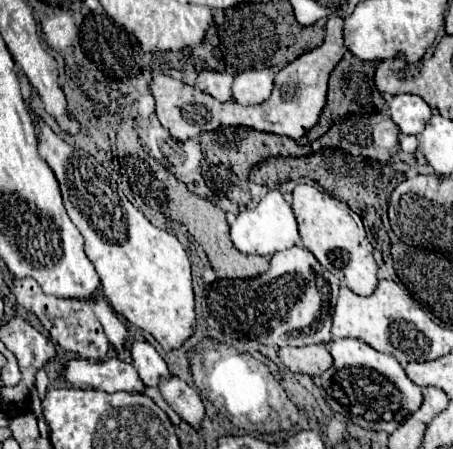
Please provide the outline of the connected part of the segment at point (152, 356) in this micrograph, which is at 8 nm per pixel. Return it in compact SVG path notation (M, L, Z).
M134 340L134 342L130 342L130 354L132 354L132 366L136 368L140 380L146 386L158 386L158 380L162 376L164 378L170 376L164 358L146 340Z

